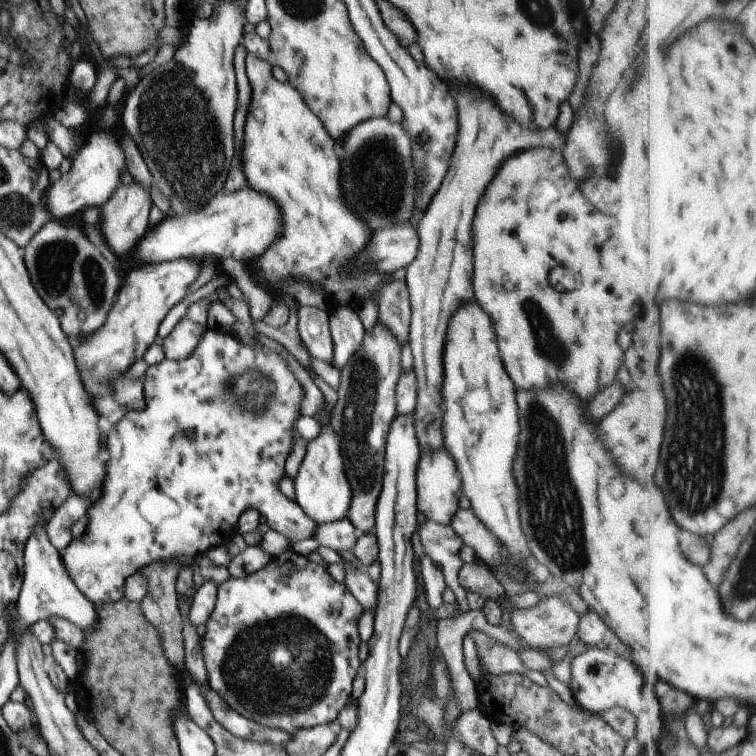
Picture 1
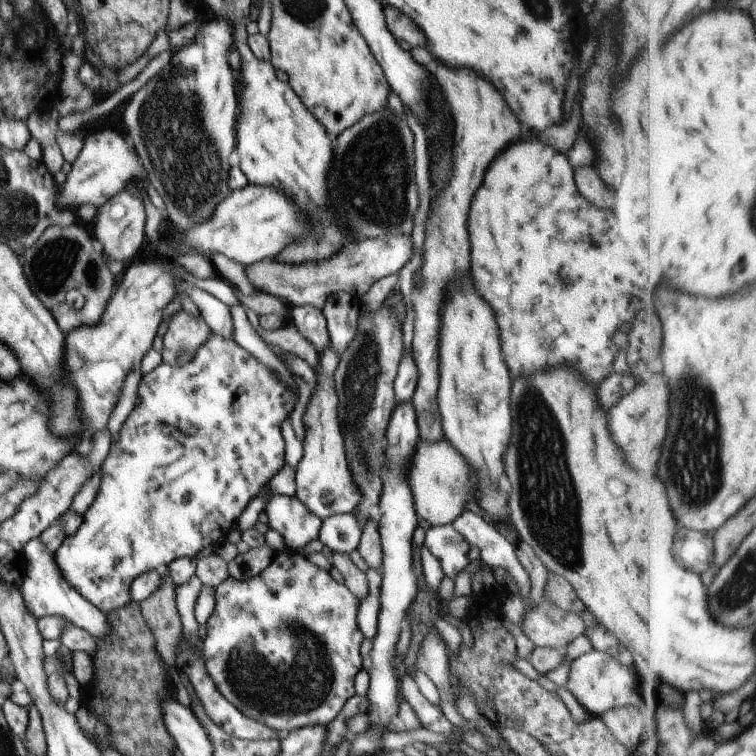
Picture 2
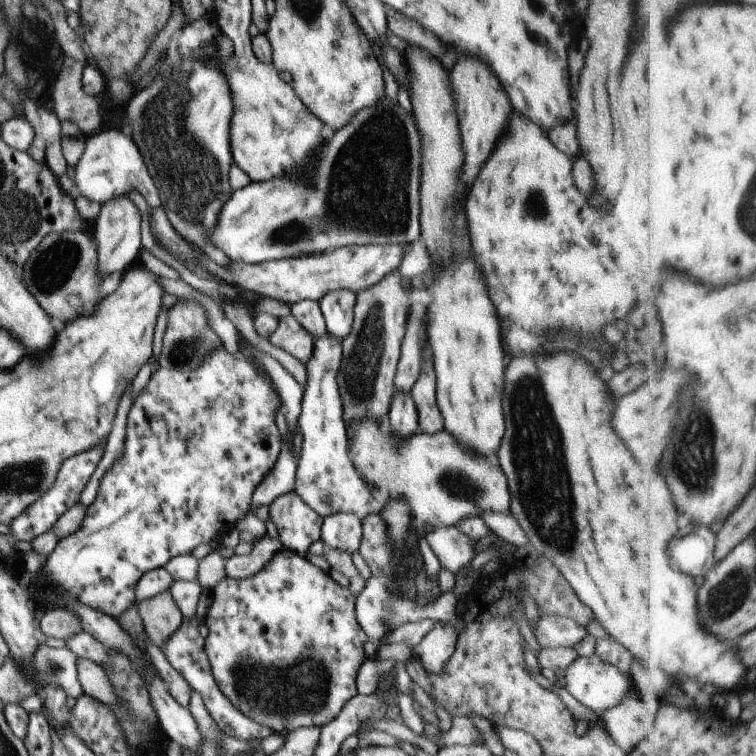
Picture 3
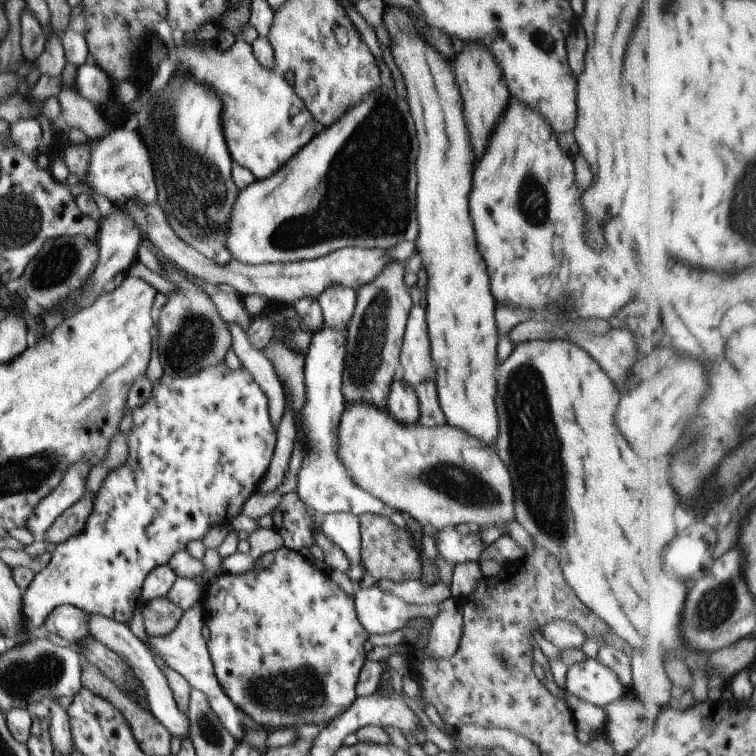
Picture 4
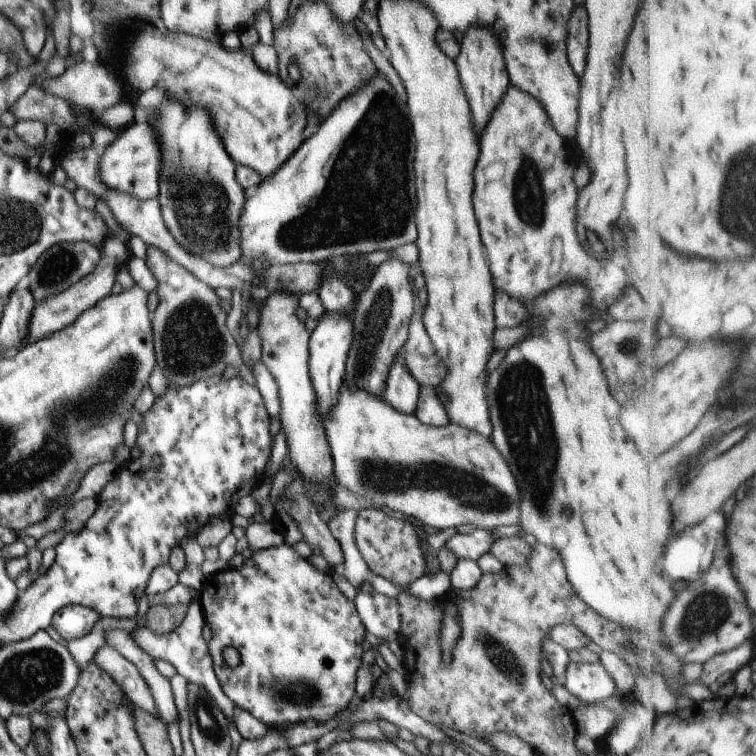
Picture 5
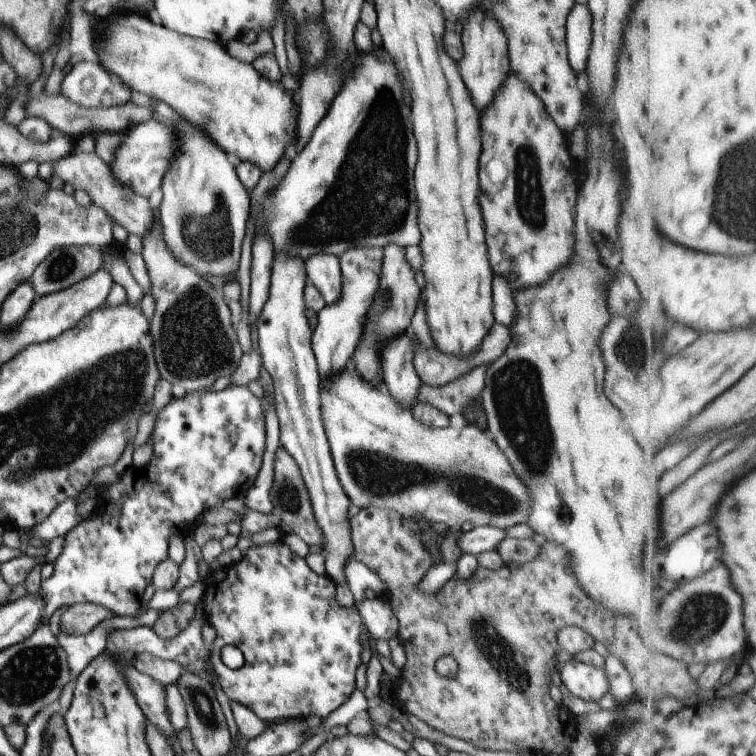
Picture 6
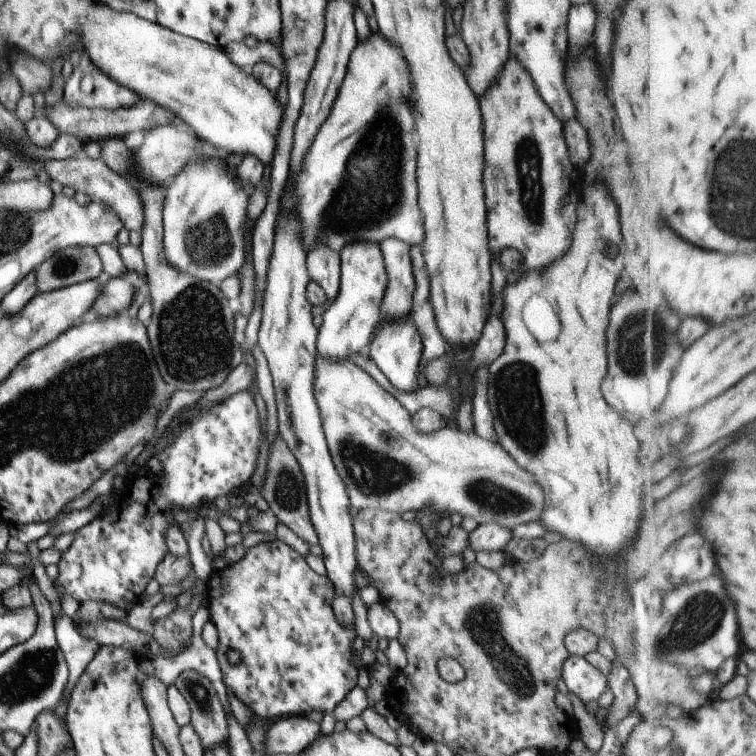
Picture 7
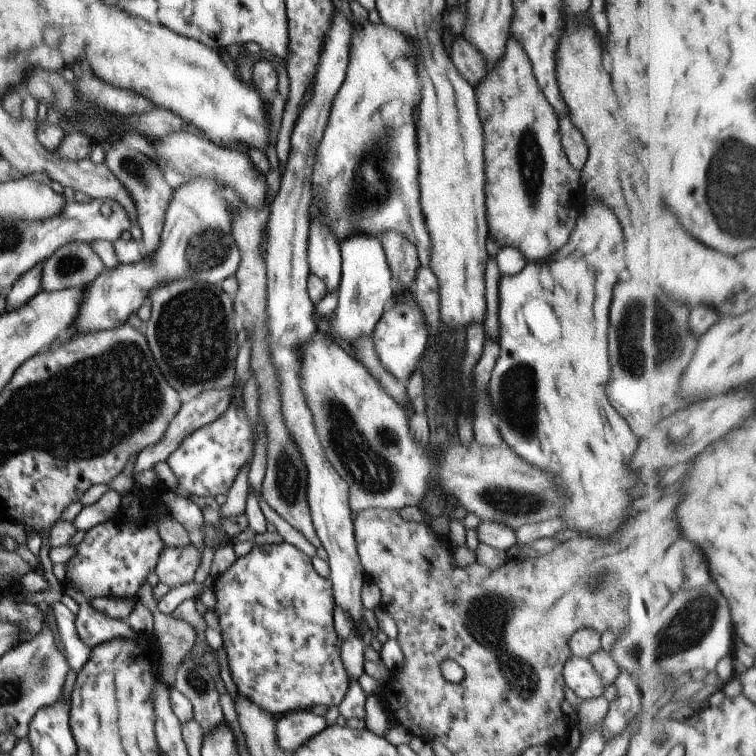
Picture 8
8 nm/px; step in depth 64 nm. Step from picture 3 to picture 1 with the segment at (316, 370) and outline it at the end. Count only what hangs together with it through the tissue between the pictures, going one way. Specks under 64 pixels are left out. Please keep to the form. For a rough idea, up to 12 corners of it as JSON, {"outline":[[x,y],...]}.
{"outline":[[323,404],[293,484],[317,525],[346,516],[351,489]]}

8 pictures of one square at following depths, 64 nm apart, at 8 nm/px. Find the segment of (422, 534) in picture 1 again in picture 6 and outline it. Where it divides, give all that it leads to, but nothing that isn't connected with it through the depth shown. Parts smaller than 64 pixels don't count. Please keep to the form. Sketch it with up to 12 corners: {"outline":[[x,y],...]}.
{"outline":[[483,525],[460,534],[462,553],[495,550],[504,529]]}

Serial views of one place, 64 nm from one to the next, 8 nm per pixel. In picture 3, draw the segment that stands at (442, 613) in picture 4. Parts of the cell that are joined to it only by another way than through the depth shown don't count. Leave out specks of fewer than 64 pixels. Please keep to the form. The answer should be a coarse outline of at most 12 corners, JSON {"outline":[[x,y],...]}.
{"outline":[[437,621],[411,649],[412,658],[439,674],[458,634]]}

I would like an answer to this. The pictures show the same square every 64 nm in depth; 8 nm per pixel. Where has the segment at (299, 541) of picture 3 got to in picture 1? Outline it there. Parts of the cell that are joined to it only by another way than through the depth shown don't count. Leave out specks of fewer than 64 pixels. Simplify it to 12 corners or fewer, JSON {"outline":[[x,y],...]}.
{"outline":[[207,329],[141,379],[59,553],[92,605],[223,547],[277,486],[297,380]]}

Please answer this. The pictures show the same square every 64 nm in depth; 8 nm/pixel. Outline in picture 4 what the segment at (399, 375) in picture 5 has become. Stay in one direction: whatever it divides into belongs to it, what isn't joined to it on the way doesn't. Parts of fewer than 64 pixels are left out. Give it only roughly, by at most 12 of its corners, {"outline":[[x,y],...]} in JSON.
{"outline":[[397,374],[385,408],[402,423],[418,420],[415,389]]}

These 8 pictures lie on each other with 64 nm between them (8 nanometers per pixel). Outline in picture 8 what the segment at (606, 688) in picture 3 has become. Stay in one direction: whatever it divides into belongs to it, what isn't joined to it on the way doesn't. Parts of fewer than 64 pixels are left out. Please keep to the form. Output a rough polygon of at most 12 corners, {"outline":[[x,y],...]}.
{"outline":[[588,659],[564,662],[565,686],[579,701],[605,687]]}

